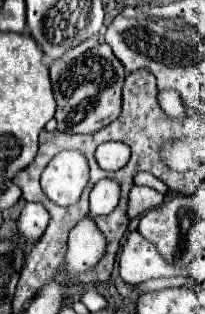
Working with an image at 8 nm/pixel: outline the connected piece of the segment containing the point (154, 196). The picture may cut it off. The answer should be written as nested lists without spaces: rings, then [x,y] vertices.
[[[133,186],[131,196],[129,196],[129,218],[143,214],[147,208],[159,206],[163,200],[165,196],[149,186]]]

